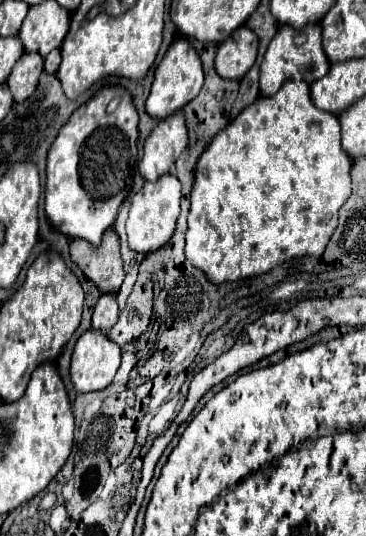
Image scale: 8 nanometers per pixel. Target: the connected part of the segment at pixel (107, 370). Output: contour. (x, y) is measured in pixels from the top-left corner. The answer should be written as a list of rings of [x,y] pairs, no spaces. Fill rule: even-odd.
[[[88,329],[76,341],[70,379],[80,393],[108,387],[120,367],[120,347],[104,333]]]

